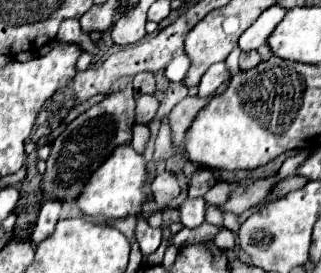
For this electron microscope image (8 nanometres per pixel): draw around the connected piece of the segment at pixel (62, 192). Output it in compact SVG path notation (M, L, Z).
M128 85L124 91L110 93L102 103L90 107L86 113L68 123L68 127L54 139L50 157L46 159L46 171L40 183L44 197L56 199L62 205L74 205L90 175L112 155L116 147L128 145L132 141L132 127L136 117L134 111L136 99L132 87Z

